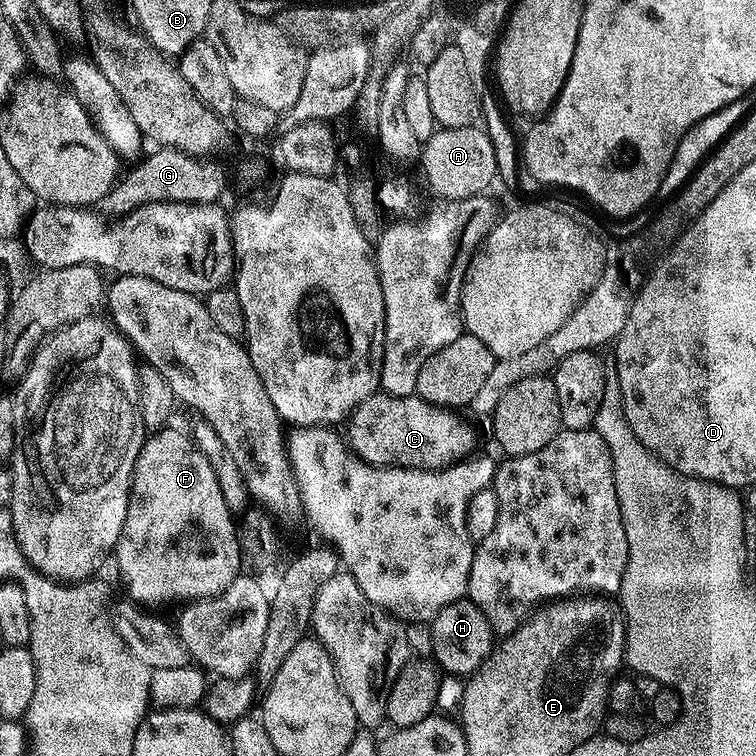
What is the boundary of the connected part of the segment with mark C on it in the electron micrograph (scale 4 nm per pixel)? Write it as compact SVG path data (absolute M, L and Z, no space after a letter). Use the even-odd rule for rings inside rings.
M377 394L358 405L346 421L346 444L353 456L365 464L382 468L426 468L439 470L471 455L476 434L460 423L455 411L436 408L419 396Z

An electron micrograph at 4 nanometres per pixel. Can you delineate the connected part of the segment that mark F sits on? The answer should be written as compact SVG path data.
M167 426L145 439L132 475L124 534L116 543L114 560L120 563L120 572L128 583L127 595L137 602L146 598L179 602L205 600L226 590L242 572L242 536L237 521L236 524L232 521L233 511L226 506L226 498L222 498L218 478L191 435L174 427Z

